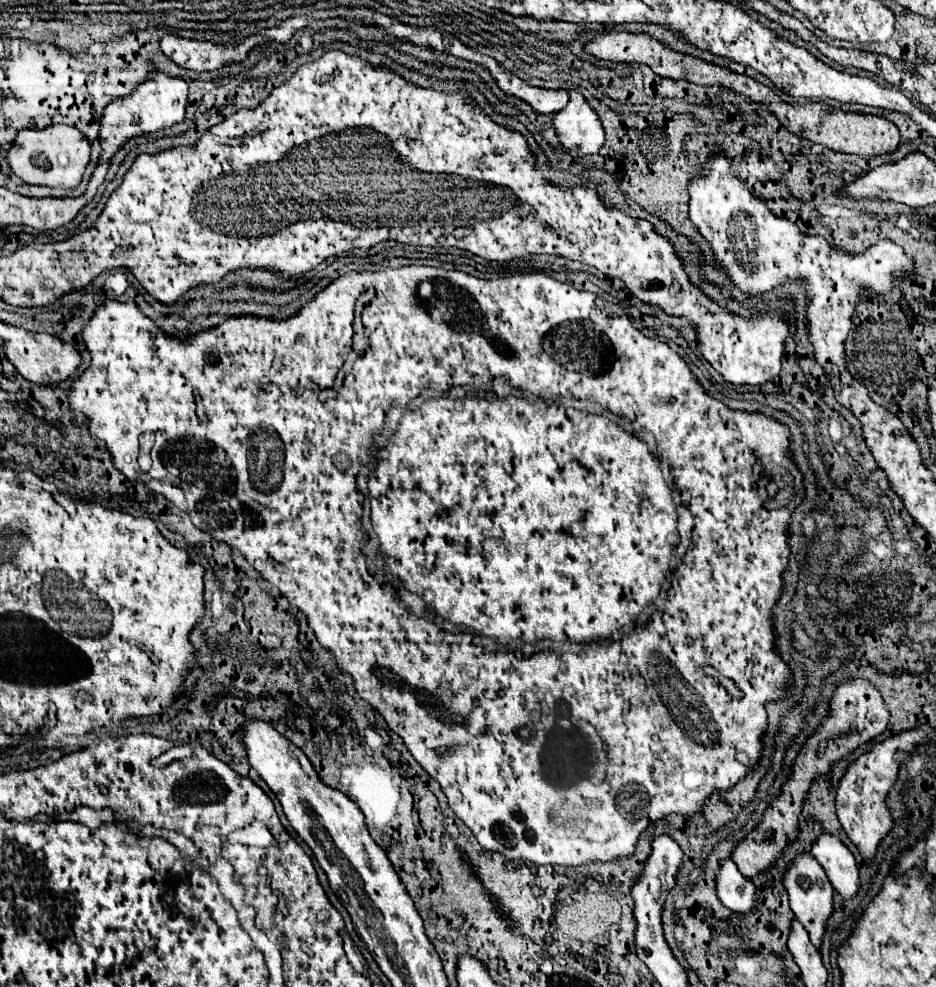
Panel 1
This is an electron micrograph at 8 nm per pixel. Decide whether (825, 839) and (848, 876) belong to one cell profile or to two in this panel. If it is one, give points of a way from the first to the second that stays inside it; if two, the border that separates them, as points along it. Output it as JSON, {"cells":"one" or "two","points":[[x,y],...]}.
{"cells":"one","points":[[840,875]]}

